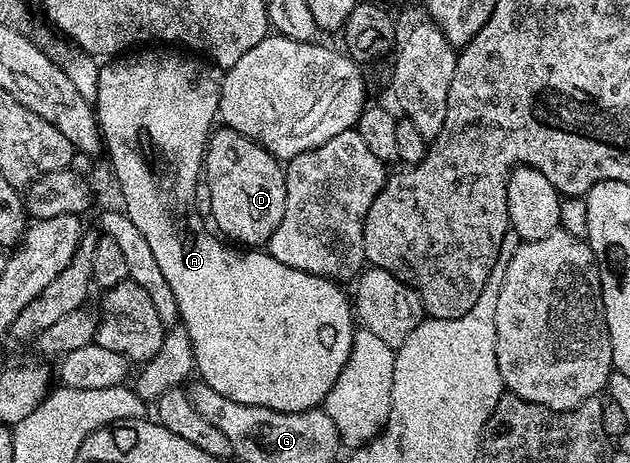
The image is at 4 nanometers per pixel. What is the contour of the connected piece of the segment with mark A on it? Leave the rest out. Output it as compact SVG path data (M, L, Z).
M139 48L134 52L124 52L104 61L99 68L97 94L93 105L95 115L99 117L99 131L103 133L105 154L111 157L110 165L114 169L117 180L120 181L129 220L133 220L133 224L137 224L137 228L145 235L145 241L149 243L149 248L153 248L153 257L157 260L157 265L161 267L161 273L165 275L169 288L173 288L173 296L177 296L179 322L187 329L187 336L191 340L189 354L193 359L197 374L199 370L198 377L206 382L209 388L213 388L213 392L221 392L221 396L229 396L229 400L237 404L273 408L277 412L314 410L322 407L323 401L329 396L329 390L333 388L333 384L337 384L337 376L341 376L341 368L345 368L349 360L349 352L353 348L353 336L357 329L357 322L353 317L353 306L349 301L348 291L346 294L339 287L342 285L336 284L332 279L301 272L297 268L289 268L289 264L281 264L281 260L277 260L273 255L259 248L236 248L224 241L222 237L216 236L210 229L207 231L203 227L205 218L199 213L195 203L197 189L195 181L198 178L200 181L201 171L205 166L205 151L209 135L216 125L214 122L217 122L223 75L224 71L220 67L179 48Z

